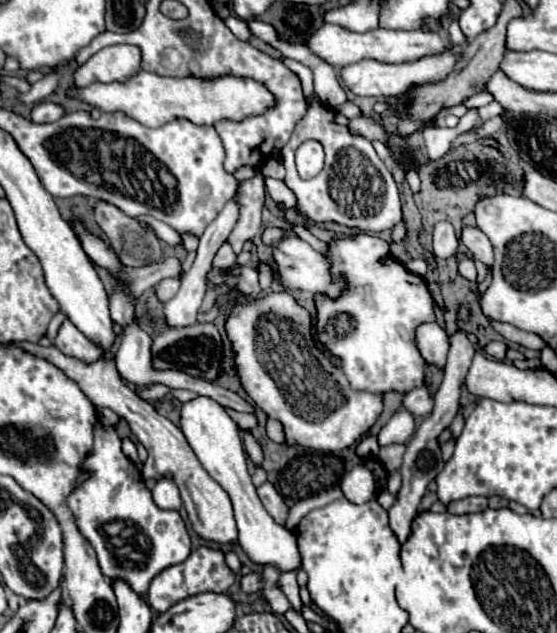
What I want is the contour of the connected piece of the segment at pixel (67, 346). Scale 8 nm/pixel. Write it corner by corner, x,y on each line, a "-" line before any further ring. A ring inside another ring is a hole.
66,320
54,340
54,346
66,354
66,356
72,356
72,358
78,358
86,364
90,362
96,362
102,354
100,348
96,348
70,320

